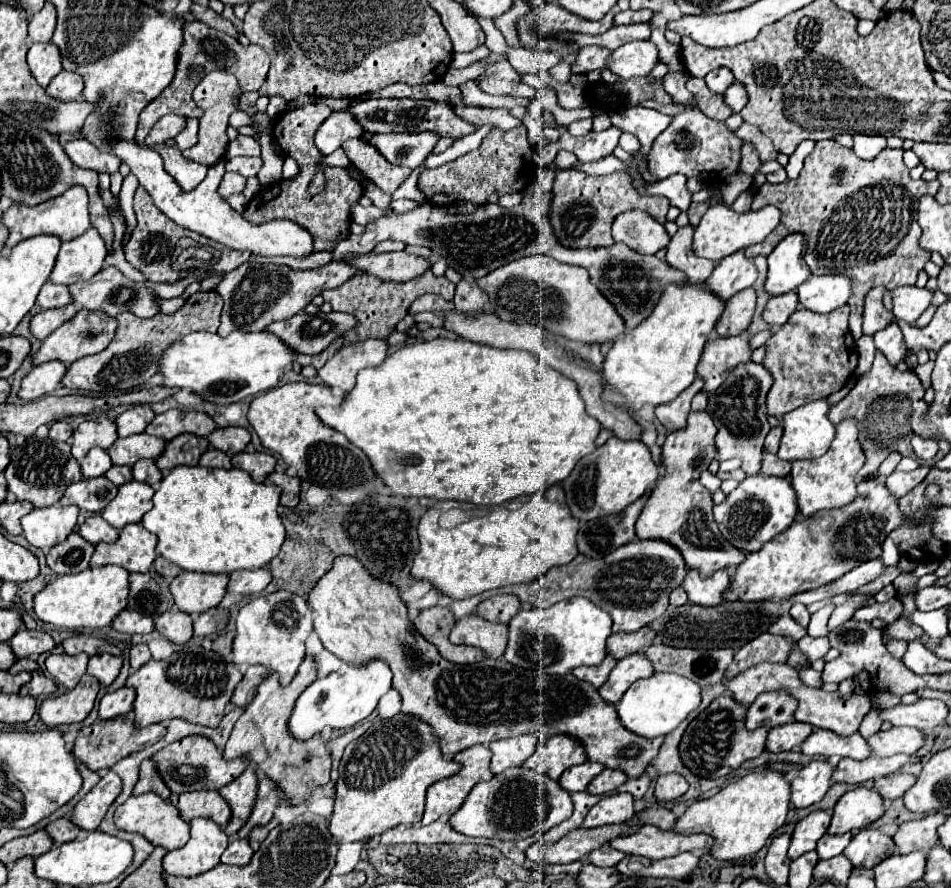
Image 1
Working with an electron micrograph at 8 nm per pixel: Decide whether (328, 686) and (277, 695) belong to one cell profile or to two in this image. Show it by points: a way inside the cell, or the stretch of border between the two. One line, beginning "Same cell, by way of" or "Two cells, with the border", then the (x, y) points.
Two cells, with the border (318, 678), (300, 694), (298, 701), (295, 703), (294, 711), (290, 716), (289, 729), (300, 740), (307, 740), (312, 738), (314, 734), (320, 733)

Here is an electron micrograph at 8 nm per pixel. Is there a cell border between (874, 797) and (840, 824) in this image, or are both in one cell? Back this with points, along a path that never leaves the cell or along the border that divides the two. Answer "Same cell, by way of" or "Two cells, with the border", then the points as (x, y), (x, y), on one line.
Same cell, by way of (856, 808)

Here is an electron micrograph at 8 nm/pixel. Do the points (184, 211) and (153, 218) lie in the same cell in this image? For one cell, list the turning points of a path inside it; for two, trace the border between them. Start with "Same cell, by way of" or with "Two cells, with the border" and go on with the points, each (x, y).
Two cells, with the border (138, 184), (146, 189), (158, 210), (161, 210), (170, 220), (173, 220), (186, 230), (197, 232), (213, 241)

